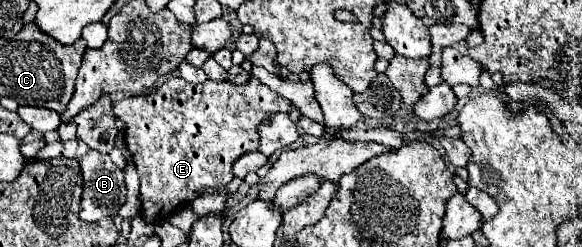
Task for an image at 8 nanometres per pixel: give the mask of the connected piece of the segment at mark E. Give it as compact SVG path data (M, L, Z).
M169 77L155 93L127 97L113 103L113 113L125 121L125 143L141 179L143 219L147 223L161 223L177 207L191 203L209 187L225 187L231 181L233 163L257 147L257 123L269 119L279 111L289 111L291 101L283 99L255 77L247 85L233 85L231 81L211 81L191 85L181 77Z

